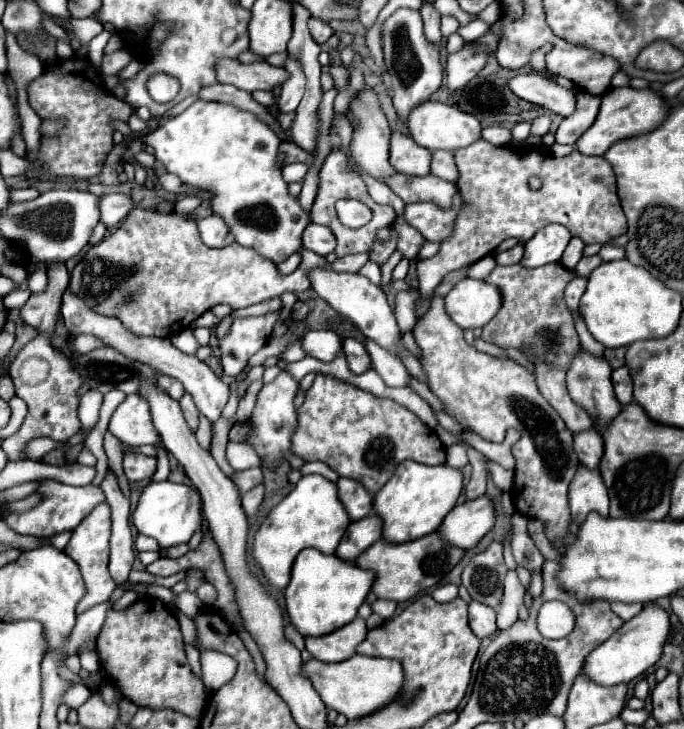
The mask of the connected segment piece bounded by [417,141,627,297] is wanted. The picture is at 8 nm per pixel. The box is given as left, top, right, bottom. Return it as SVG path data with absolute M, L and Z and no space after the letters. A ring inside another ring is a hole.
M475 141L455 151L455 165L459 169L457 187L465 207L459 213L453 237L441 243L437 255L417 261L419 291L423 297L429 297L447 273L479 261L501 241L517 237L519 243L527 243L539 229L551 223L565 225L571 235L581 237L585 245L605 245L627 233L627 219L615 187L615 173L605 157L587 157L573 151L559 159L549 157L541 149L509 149L495 147L487 141ZM531 175L543 179L539 191L529 189L527 181ZM551 195L555 195L555 199L551 199Z

